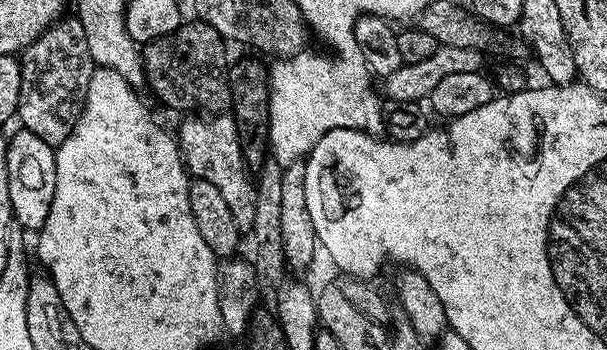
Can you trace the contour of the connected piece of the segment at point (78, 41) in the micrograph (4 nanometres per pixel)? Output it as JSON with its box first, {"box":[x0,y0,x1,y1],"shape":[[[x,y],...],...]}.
{"box":[17,17,89,147],"shape":[[[64,17],[21,53],[21,93],[17,119],[26,130],[37,133],[50,147],[58,147],[75,131],[83,112],[89,78],[85,29],[78,18]]]}

